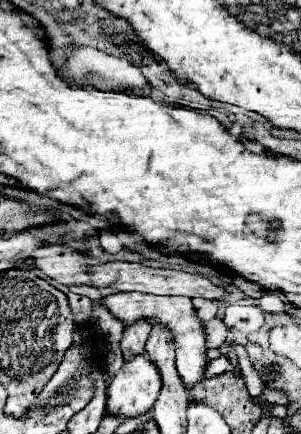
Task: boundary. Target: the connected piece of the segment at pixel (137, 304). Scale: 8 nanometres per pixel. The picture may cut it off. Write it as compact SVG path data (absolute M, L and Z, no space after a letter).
M116 293L116 295L104 297L102 303L124 325L134 323L140 317L146 317L146 319L156 319L156 321L164 323L166 327L170 327L174 341L176 341L176 367L178 367L178 375L180 375L182 383L186 387L192 387L204 379L204 371L208 367L206 333L204 333L204 325L200 321L200 317L196 315L192 299L188 299L188 297L160 297L160 295L144 295L144 293Z

